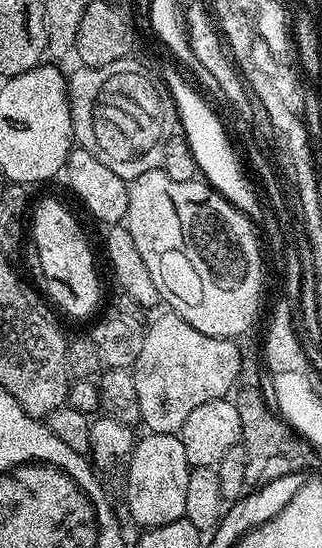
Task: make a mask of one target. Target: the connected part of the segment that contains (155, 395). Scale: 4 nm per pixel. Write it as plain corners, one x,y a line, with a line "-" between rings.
166,314
157,316
151,327
149,323
144,333
141,357
137,357
133,368
137,385
137,405
141,405
141,423
153,435
178,435
189,413
193,413
197,405
230,396
236,386
235,378
239,375
239,343
234,338
206,336
205,333
193,329
179,315

